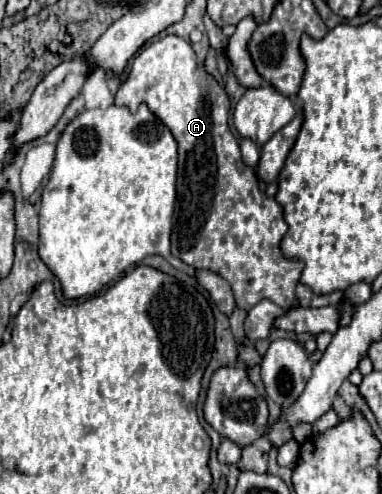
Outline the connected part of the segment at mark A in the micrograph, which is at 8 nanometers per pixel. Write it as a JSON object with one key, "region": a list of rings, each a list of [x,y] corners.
{"region":[[[163,36],[143,46],[143,50],[135,56],[129,78],[115,94],[115,106],[127,106],[135,112],[139,104],[147,104],[149,110],[171,130],[179,144],[179,182],[171,254],[197,270],[211,270],[225,278],[233,288],[237,306],[245,312],[249,312],[251,306],[263,298],[275,302],[277,306],[293,306],[301,266],[297,260],[287,260],[281,252],[281,238],[287,232],[283,208],[275,198],[259,190],[255,172],[249,172],[243,164],[239,142],[229,130],[229,98],[219,82],[207,74],[205,68],[197,66],[195,52],[189,42],[179,36]]]}

